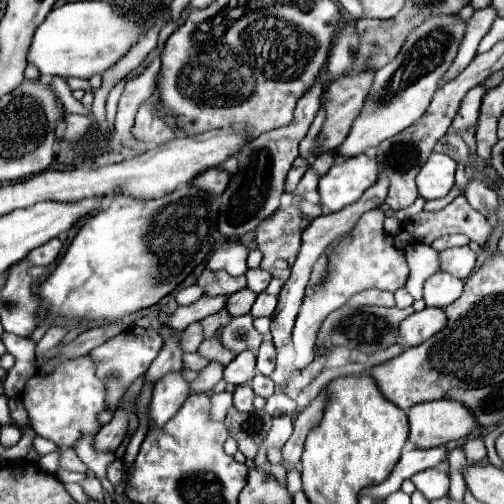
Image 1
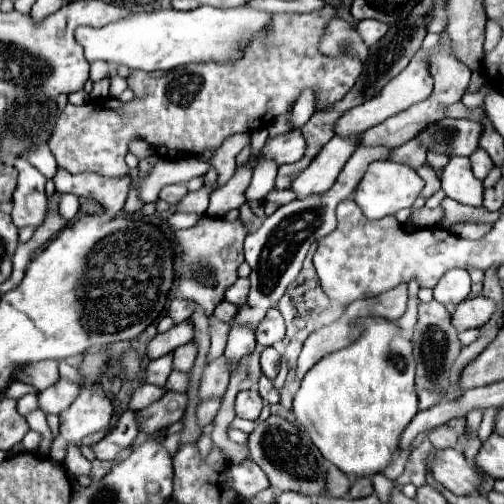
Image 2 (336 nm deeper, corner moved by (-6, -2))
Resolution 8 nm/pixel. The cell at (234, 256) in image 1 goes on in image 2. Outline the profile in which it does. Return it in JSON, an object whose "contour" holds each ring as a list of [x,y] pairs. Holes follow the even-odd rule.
{"contour":[[[212,217],[202,219],[192,229],[176,231],[174,243],[180,247],[180,257],[182,257],[178,291],[180,291],[182,297],[198,303],[206,311],[206,315],[210,319],[210,325],[214,327],[212,349],[210,349],[208,361],[212,361],[212,359],[216,359],[224,353],[224,345],[226,345],[230,325],[224,323],[224,321],[218,321],[214,317],[214,309],[224,299],[226,289],[238,279],[238,267],[244,261],[244,251],[242,251],[244,237],[246,237],[246,229],[242,227],[240,221],[230,223],[230,221],[212,219]]]}

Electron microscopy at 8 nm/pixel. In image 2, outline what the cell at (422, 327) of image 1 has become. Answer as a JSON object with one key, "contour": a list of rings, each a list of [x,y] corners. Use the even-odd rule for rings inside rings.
{"contour":[[[474,297],[474,299],[464,299],[462,303],[456,305],[452,313],[452,325],[456,329],[476,329],[482,327],[490,315],[494,313],[496,305],[492,299],[486,297]]]}

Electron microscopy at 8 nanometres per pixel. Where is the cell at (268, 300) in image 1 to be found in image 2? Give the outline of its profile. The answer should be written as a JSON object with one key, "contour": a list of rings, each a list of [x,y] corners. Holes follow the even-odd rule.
{"contour":[[[272,307],[256,327],[256,341],[262,347],[270,347],[282,339],[284,339],[284,319],[280,311]]]}

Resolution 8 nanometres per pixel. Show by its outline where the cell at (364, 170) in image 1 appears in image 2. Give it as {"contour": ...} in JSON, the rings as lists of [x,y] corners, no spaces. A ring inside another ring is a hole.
{"contour":[[[374,161],[368,165],[368,171],[364,173],[362,181],[358,183],[354,191],[354,201],[368,219],[382,219],[386,215],[394,215],[396,211],[404,207],[412,207],[422,187],[424,183],[412,167],[396,163],[396,161]]]}

